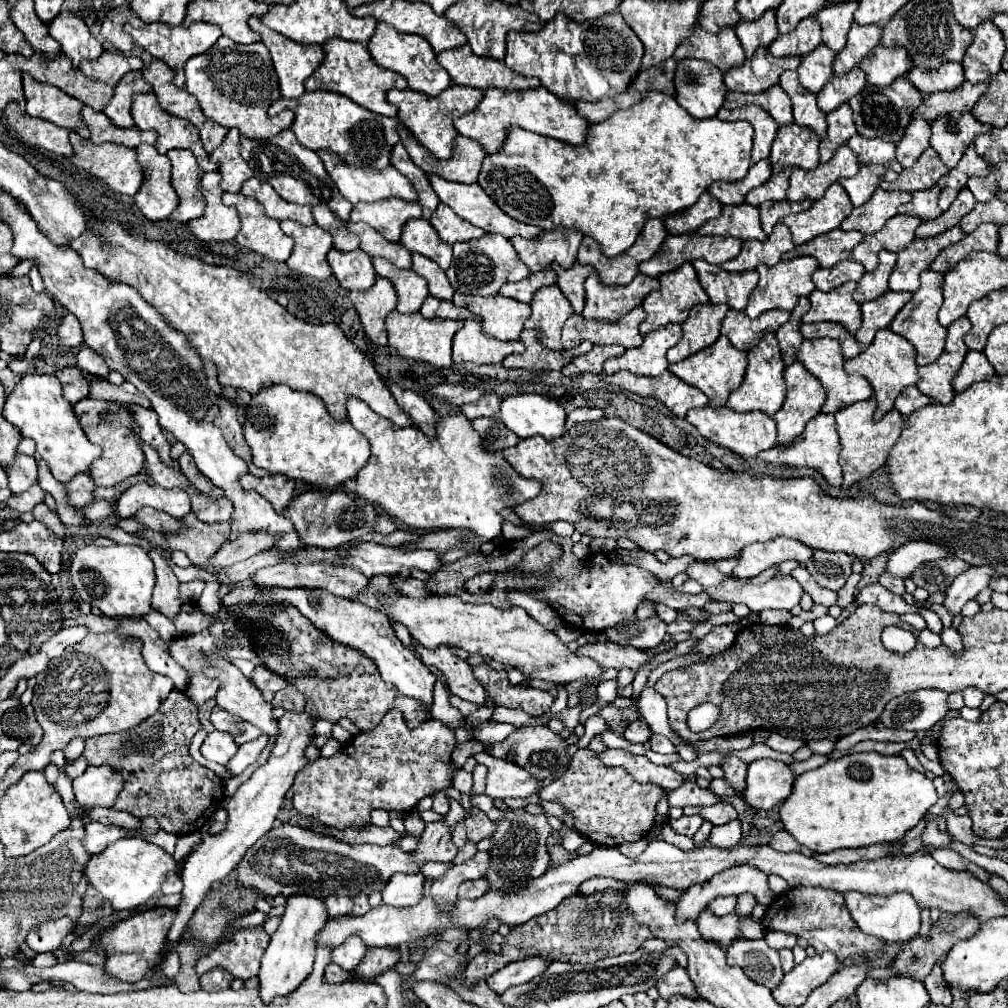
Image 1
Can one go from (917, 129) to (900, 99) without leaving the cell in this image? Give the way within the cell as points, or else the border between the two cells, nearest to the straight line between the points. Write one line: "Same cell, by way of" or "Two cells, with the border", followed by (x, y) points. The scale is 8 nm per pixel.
Two cells, with the border (896, 145), (904, 137), (906, 126), (908, 126), (915, 114)

